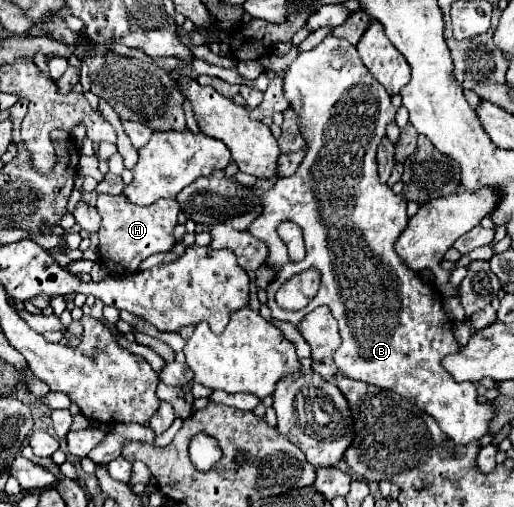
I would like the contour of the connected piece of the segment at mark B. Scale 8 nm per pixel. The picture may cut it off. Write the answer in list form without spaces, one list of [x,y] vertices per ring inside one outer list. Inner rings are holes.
[[[330,34],[316,48],[300,52],[298,58],[288,66],[288,70],[284,72],[284,96],[298,114],[300,134],[308,144],[308,154],[298,166],[296,174],[288,178],[278,178],[268,190],[262,190],[258,186],[242,186],[244,190],[250,190],[252,194],[258,194],[262,198],[262,214],[258,214],[258,218],[248,226],[248,232],[266,242],[270,250],[266,264],[276,270],[274,282],[270,282],[270,286],[266,288],[268,308],[272,310],[272,316],[298,324],[316,306],[330,306],[334,318],[338,318],[340,324],[342,344],[334,352],[334,364],[342,374],[352,380],[362,380],[366,384],[392,390],[412,400],[418,408],[434,416],[442,432],[446,432],[446,436],[456,444],[470,444],[472,440],[482,438],[488,432],[494,404],[492,401],[478,404],[476,386],[470,382],[454,382],[454,378],[442,368],[440,360],[446,354],[456,352],[460,346],[452,332],[452,320],[442,308],[438,290],[426,286],[420,274],[408,270],[394,252],[394,242],[408,224],[408,200],[404,196],[396,196],[386,184],[380,184],[376,172],[376,148],[386,136],[386,126],[396,120],[396,108],[390,102],[390,94],[370,74],[370,70],[366,70],[362,58],[358,56],[358,50],[350,42]],[[282,220],[296,222],[304,232],[306,258],[302,262],[290,262],[286,246],[278,238],[276,226]],[[310,266],[322,272],[322,286],[306,308],[288,314],[276,304],[276,290],[290,276],[308,270]]]

